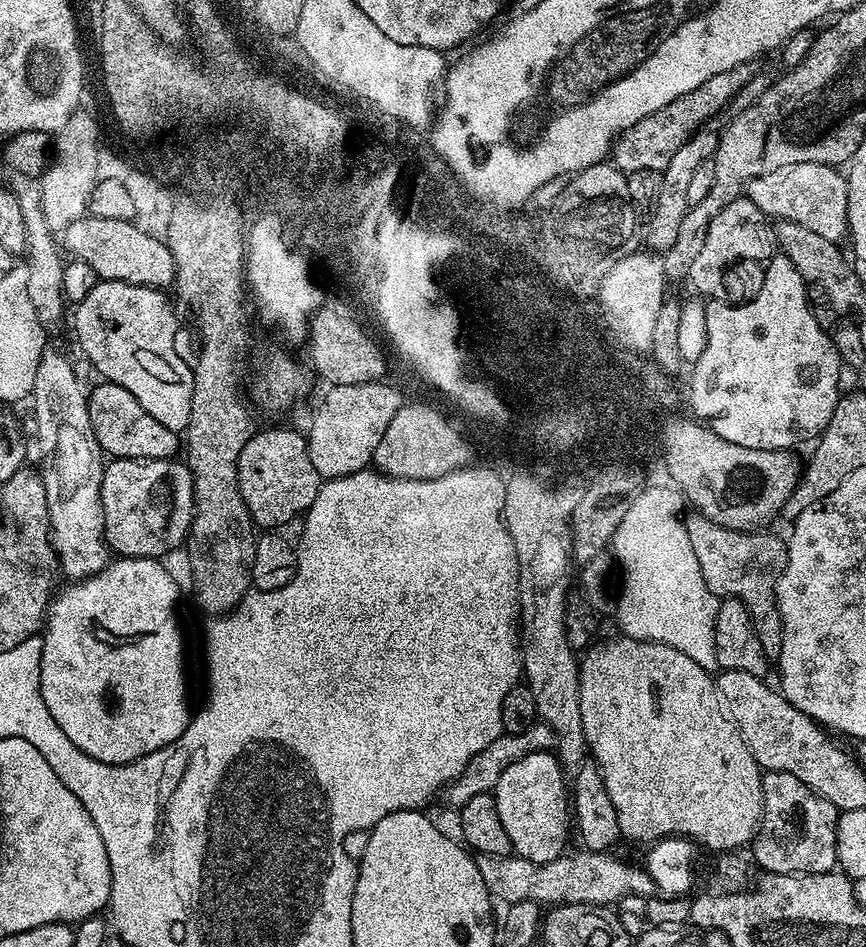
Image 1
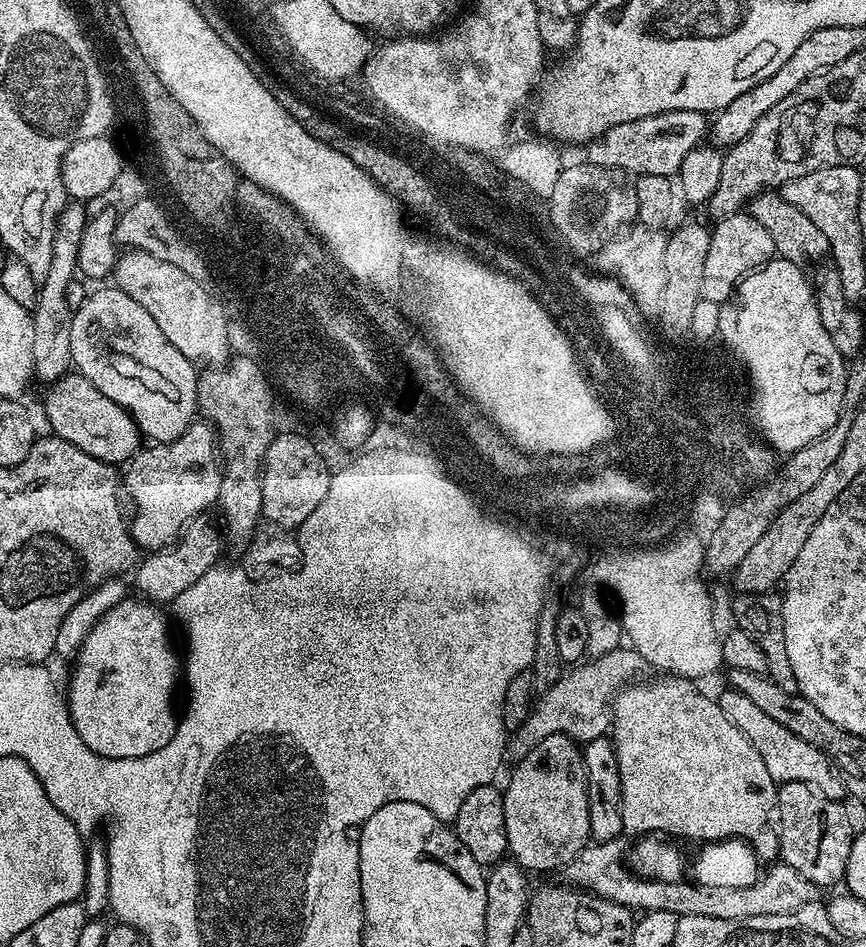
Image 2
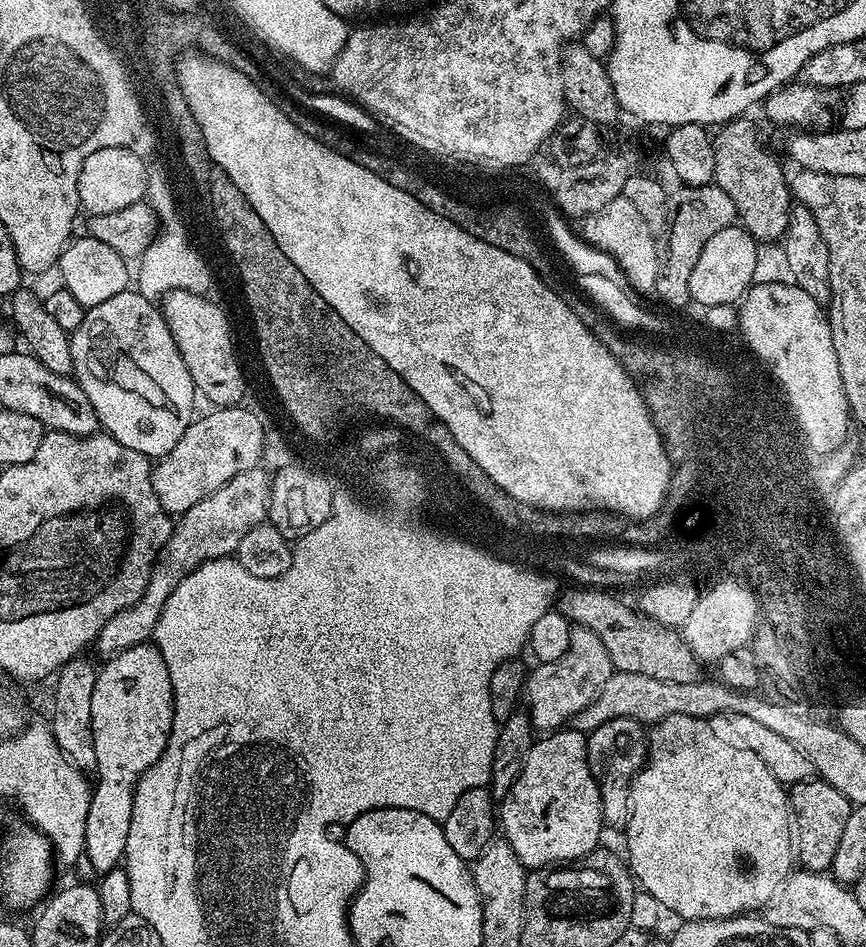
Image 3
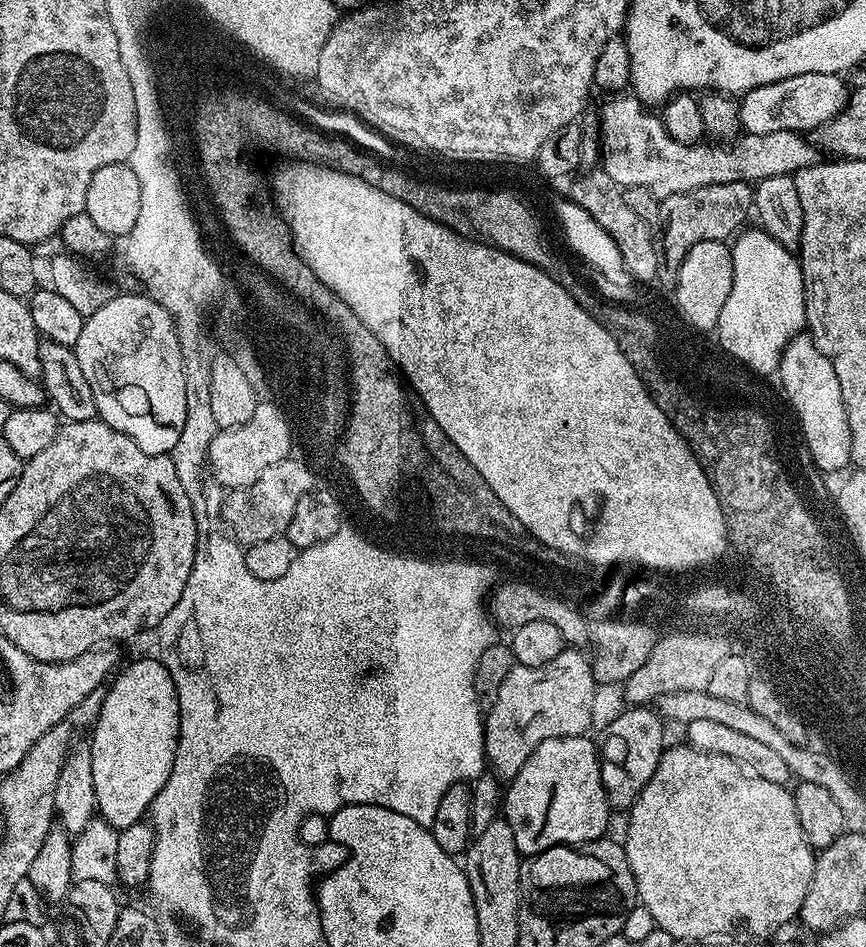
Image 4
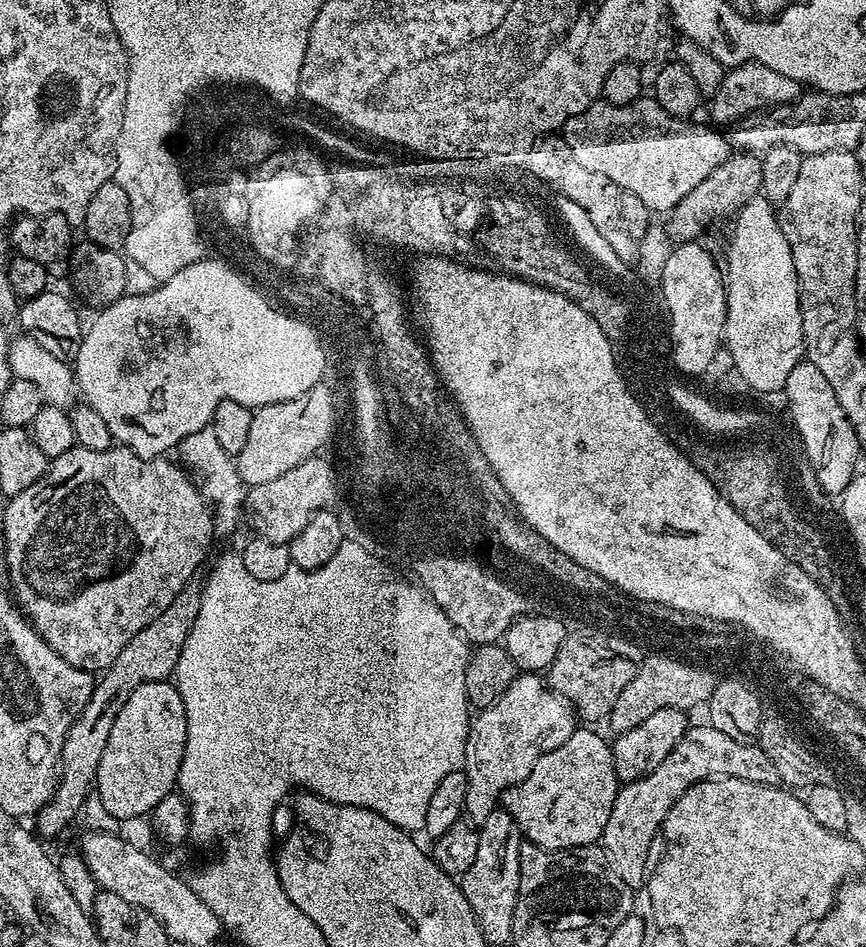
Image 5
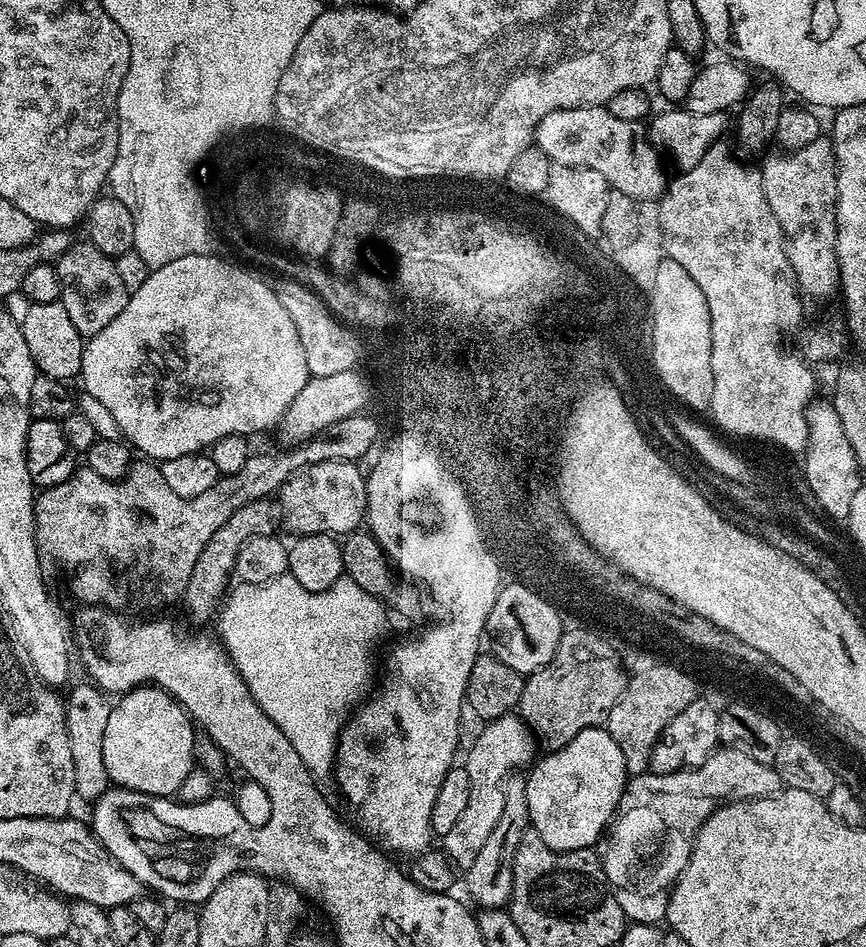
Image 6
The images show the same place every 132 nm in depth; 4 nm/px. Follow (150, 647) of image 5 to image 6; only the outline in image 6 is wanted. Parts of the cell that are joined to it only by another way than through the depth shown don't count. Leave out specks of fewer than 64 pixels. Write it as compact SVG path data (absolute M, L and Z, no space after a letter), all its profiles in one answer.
M268 498L255 500L234 510L234 514L230 514L230 518L222 522L222 527L210 537L210 542L202 546L202 554L198 554L198 562L194 562L194 574L190 574L188 588L182 597L182 604L188 607L193 622L200 624L196 626L204 626L208 619L211 621L217 615L230 588L228 579L231 581L236 571L238 550L242 550L242 546L250 542L250 538L273 535L277 531L276 527L279 529L281 524L279 507Z

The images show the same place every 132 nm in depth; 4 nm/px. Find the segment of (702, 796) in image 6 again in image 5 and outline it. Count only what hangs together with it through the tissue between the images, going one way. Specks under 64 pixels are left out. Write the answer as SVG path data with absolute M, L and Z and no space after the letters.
M701 722L693 723L684 731L684 737L676 743L674 750L662 758L662 762L649 776L621 783L617 787L610 818L606 818L602 847L614 870L629 888L636 890L639 884L641 887L645 883L644 859L656 836L658 840L658 833L674 802L688 788L703 780L714 780L717 776L733 776L755 784L780 784L780 775L774 762L759 745L730 738L730 734L722 734L722 730L713 724Z

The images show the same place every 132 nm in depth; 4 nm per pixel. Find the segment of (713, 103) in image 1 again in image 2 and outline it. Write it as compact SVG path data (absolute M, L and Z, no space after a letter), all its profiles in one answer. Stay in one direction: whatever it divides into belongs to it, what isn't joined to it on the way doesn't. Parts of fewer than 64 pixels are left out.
M674 110L647 116L634 122L622 122L603 136L589 140L586 145L589 165L597 168L613 168L626 172L629 176L659 176L675 177L682 166L682 158L690 154L690 150L701 147L700 140L709 135L710 120L705 113L694 110Z

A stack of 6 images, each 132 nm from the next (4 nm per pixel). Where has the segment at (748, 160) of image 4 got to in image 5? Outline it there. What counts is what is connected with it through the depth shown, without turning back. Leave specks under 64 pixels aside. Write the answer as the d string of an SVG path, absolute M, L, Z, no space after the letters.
M641 98L626 106L614 106L597 102L582 114L567 120L562 129L565 142L570 146L570 154L575 167L585 168L594 174L602 174L610 178L620 187L621 192L634 194L634 198L642 198L653 213L667 214L674 205L682 202L702 178L710 178L716 167L730 157L730 140L723 131L704 124L691 124L688 118L671 116L662 110L655 98Z

